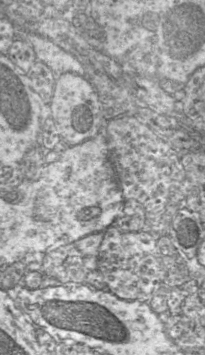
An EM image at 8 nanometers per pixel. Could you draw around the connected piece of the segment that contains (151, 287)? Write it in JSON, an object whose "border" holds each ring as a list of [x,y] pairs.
{"border":[[[114,224],[111,225],[104,232],[97,253],[97,269],[103,275],[107,289],[118,298],[149,302],[154,292],[162,285],[165,276],[157,236],[147,229],[123,232]]]}

